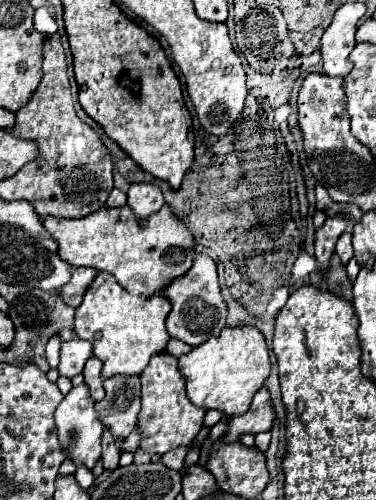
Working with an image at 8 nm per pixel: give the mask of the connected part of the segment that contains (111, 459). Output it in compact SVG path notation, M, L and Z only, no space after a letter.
M104 428L104 434L102 434L102 464L104 464L104 470L118 468L118 462L120 462L120 448L116 446L114 436L110 436L110 430Z

